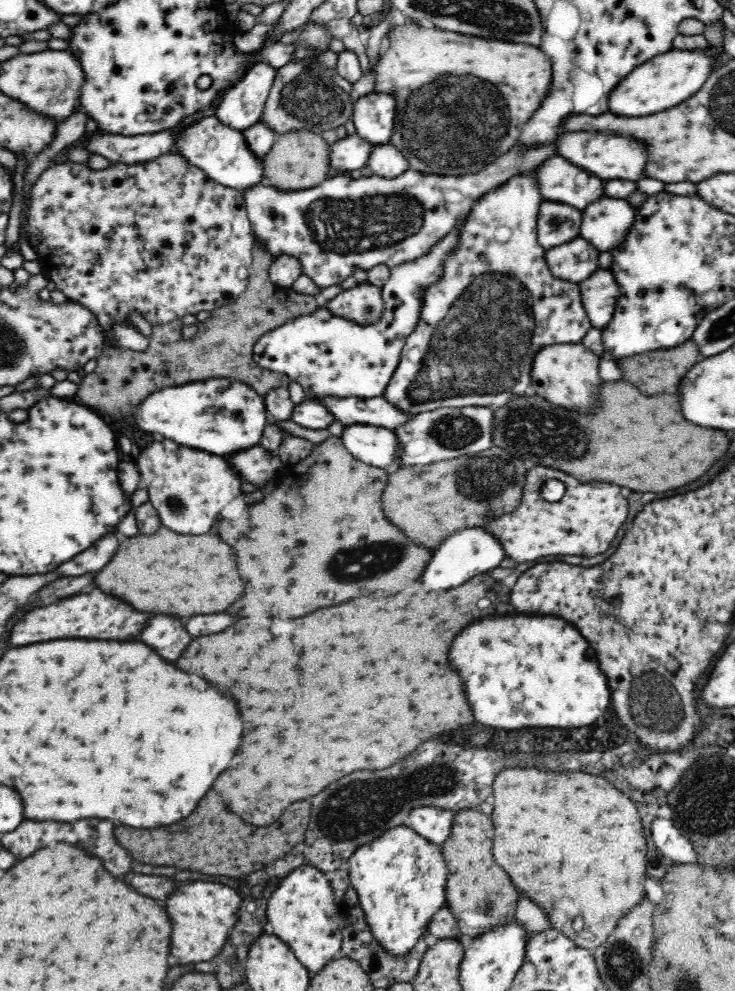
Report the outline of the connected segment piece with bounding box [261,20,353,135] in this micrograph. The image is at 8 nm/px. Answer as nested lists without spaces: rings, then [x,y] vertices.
[[[308,20],[302,24],[290,61],[277,70],[261,117],[277,135],[298,130],[322,134],[344,125],[353,116],[352,98],[335,86],[332,74],[321,66],[315,54],[332,51],[329,45],[333,39],[321,22]]]

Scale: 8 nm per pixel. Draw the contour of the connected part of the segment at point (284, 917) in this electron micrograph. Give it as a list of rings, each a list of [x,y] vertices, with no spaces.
[[[302,866],[288,874],[278,890],[268,898],[268,921],[274,934],[286,943],[310,974],[318,974],[330,961],[339,957],[343,936],[338,923],[334,892],[324,874],[312,866]]]

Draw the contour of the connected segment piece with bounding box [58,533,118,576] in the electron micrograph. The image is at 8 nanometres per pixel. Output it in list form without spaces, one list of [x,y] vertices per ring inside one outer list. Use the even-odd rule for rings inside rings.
[[[112,533],[106,534],[99,540],[100,542],[94,542],[88,550],[78,554],[76,558],[58,566],[58,574],[62,574],[62,576],[82,576],[82,574],[88,574],[88,572],[102,570],[108,564],[108,560],[116,554],[118,540]]]

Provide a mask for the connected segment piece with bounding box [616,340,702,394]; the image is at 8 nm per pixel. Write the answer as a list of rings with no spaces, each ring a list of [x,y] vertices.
[[[689,340],[683,345],[671,349],[655,349],[647,353],[635,354],[634,357],[626,357],[617,360],[617,365],[622,371],[624,380],[636,385],[644,394],[656,394],[666,390],[678,390],[678,382],[697,363],[702,360],[698,345]]]

